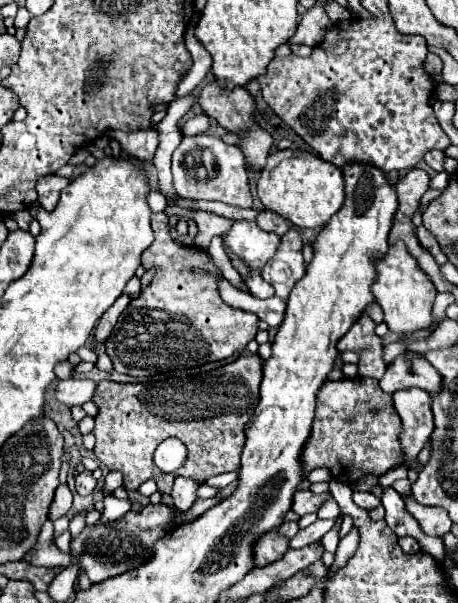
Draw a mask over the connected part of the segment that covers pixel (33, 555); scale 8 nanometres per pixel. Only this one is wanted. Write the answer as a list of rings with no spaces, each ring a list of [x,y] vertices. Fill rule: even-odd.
[[[46,520],[46,524],[42,526],[42,532],[38,536],[38,542],[34,546],[34,550],[30,550],[24,556],[26,564],[32,566],[61,566],[66,568],[71,563],[71,556],[64,554],[58,550],[58,546],[54,544],[54,524],[52,520]]]

